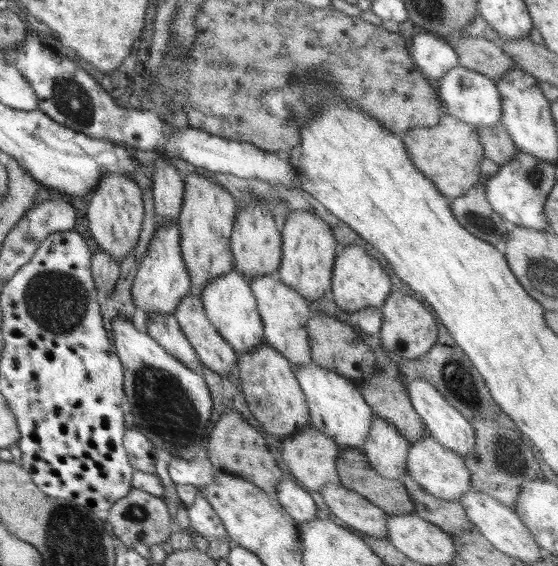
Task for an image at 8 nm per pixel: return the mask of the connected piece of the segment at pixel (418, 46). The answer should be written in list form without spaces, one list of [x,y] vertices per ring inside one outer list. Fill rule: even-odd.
[[[420,30],[413,35],[409,53],[417,70],[429,79],[442,79],[452,67],[459,66],[458,55],[451,44],[430,32]]]

